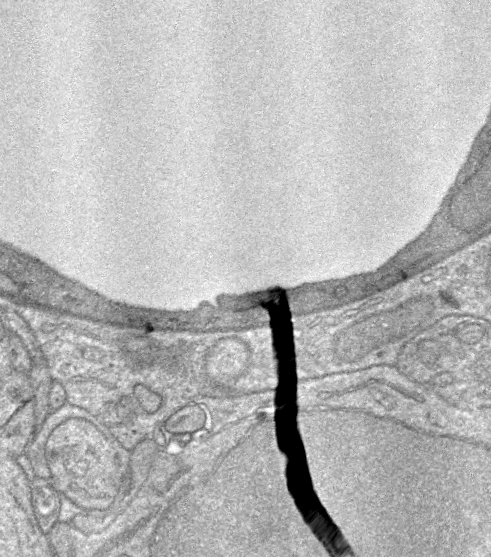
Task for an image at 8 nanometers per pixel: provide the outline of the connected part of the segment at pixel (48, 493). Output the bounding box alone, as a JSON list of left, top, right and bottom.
[16,450,60,535]

